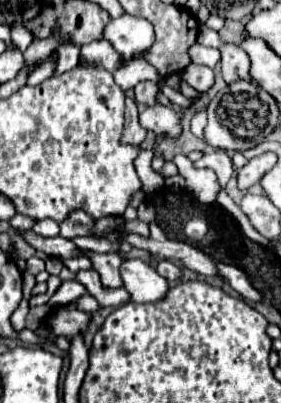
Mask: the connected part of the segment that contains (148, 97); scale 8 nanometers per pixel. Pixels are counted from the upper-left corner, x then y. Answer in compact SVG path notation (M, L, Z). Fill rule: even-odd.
M142 81L134 87L134 93L136 93L136 101L138 103L146 103L146 105L152 105L156 103L156 93L160 91L160 85L158 83L152 83L152 81Z

